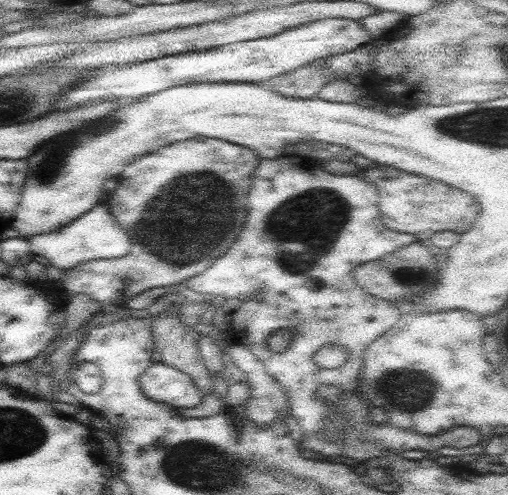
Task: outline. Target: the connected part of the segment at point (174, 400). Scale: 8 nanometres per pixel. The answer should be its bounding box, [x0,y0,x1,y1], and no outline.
[139,361,205,409]

